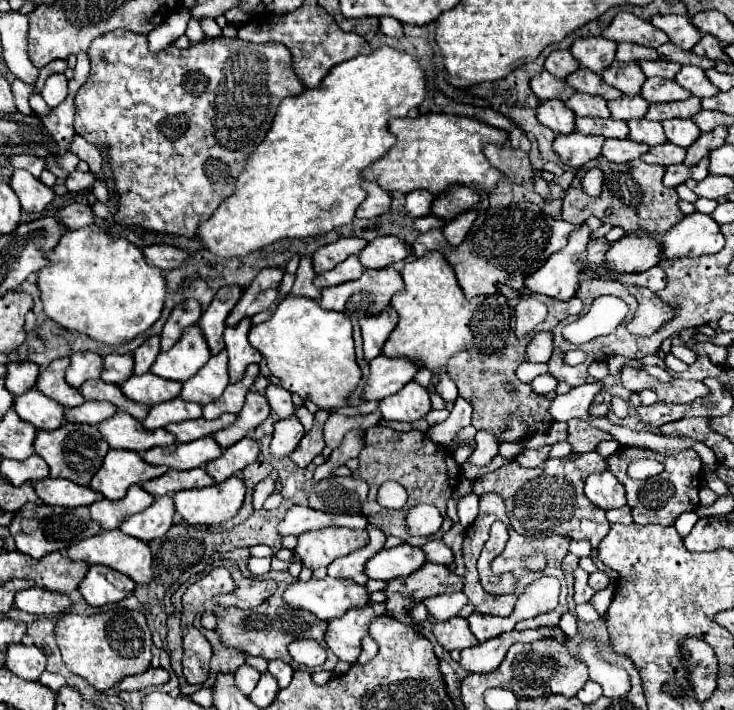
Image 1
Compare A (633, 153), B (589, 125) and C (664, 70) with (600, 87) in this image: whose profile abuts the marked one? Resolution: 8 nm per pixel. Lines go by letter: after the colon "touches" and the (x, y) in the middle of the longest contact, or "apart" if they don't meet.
A: apart
B: apart
C: apart

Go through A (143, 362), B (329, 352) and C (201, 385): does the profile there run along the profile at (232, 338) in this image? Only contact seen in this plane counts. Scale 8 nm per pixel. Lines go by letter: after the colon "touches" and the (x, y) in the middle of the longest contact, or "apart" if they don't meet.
A: apart
B: touches (254, 347)
C: touches (227, 364)

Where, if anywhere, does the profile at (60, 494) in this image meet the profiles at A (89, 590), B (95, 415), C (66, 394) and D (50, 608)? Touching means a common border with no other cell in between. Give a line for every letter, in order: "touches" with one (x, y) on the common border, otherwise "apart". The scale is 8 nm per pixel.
A: apart
B: apart
C: apart
D: apart

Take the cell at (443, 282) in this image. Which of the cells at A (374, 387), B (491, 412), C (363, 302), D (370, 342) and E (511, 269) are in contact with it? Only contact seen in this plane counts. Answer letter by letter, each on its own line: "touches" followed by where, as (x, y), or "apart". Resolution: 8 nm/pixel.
A: touches (402, 357)
B: touches (477, 351)
C: touches (398, 291)
D: touches (394, 326)
E: touches (454, 274)

